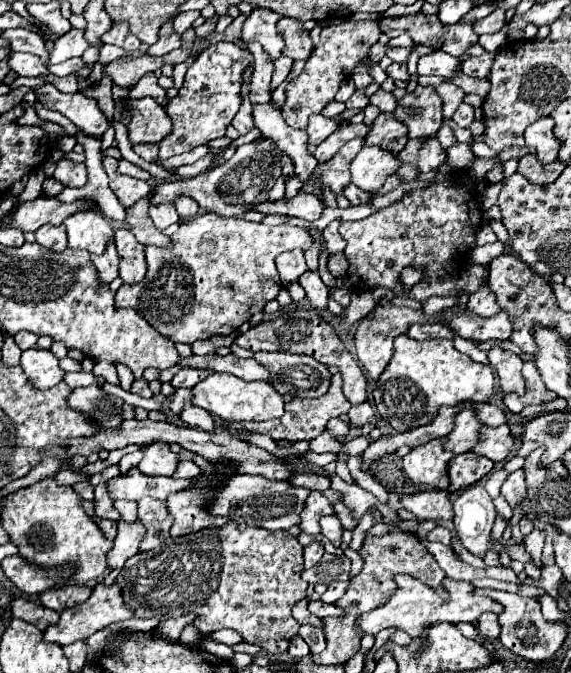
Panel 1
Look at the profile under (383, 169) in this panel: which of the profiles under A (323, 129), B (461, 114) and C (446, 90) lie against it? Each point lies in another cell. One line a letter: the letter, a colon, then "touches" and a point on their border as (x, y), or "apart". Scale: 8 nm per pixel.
A: apart
B: apart
C: apart

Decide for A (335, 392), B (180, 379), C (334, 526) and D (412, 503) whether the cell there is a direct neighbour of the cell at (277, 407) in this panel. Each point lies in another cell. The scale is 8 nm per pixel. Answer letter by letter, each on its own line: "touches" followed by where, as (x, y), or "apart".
A: touches (259, 421)
B: touches (201, 380)
C: apart
D: apart

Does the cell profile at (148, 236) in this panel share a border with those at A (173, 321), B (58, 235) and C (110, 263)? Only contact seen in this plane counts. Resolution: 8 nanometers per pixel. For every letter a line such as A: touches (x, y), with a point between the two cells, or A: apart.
A: touches (161, 247)
B: apart
C: apart

